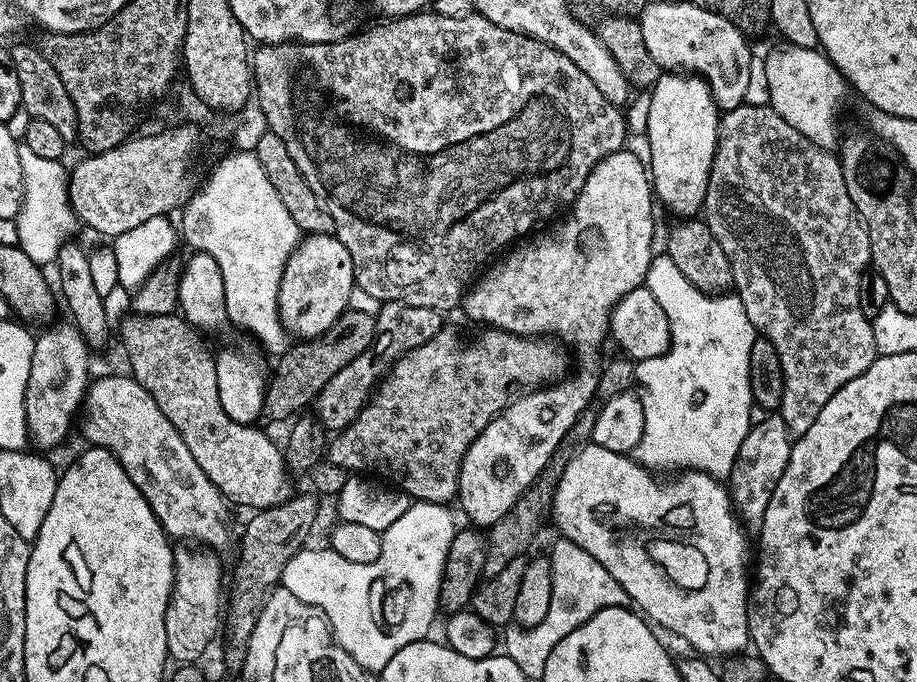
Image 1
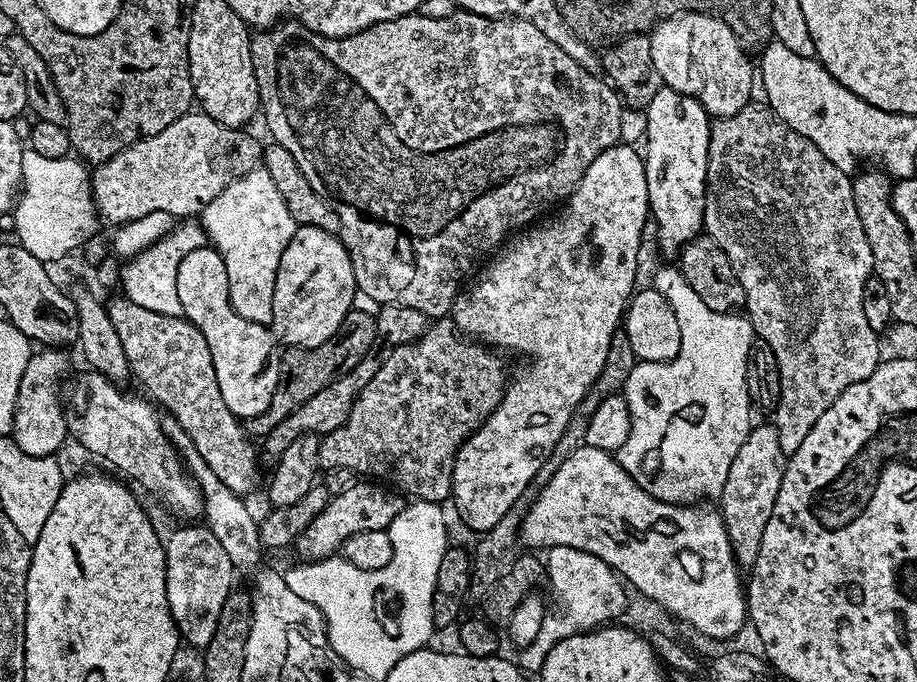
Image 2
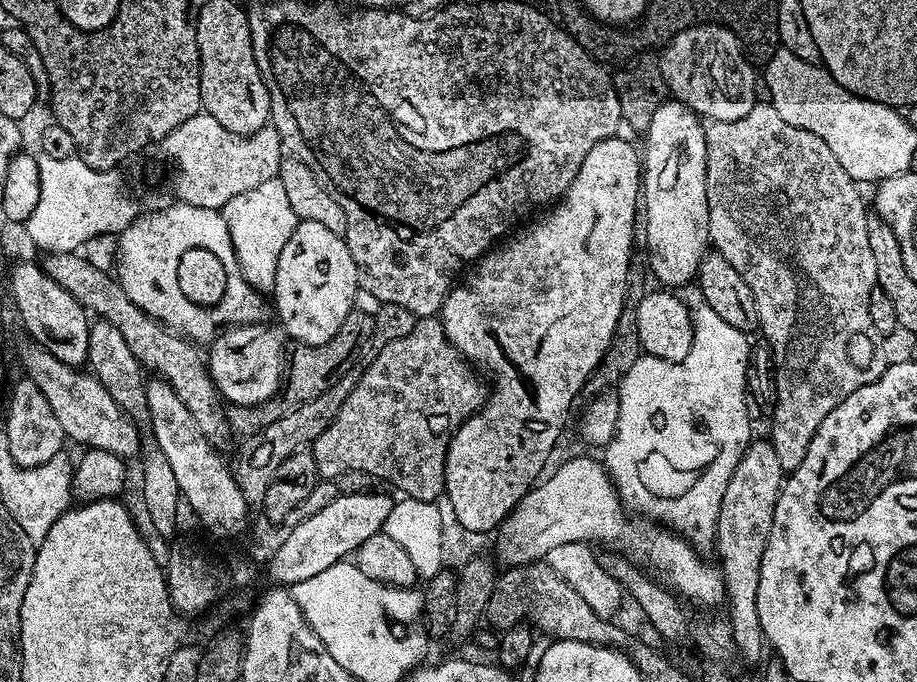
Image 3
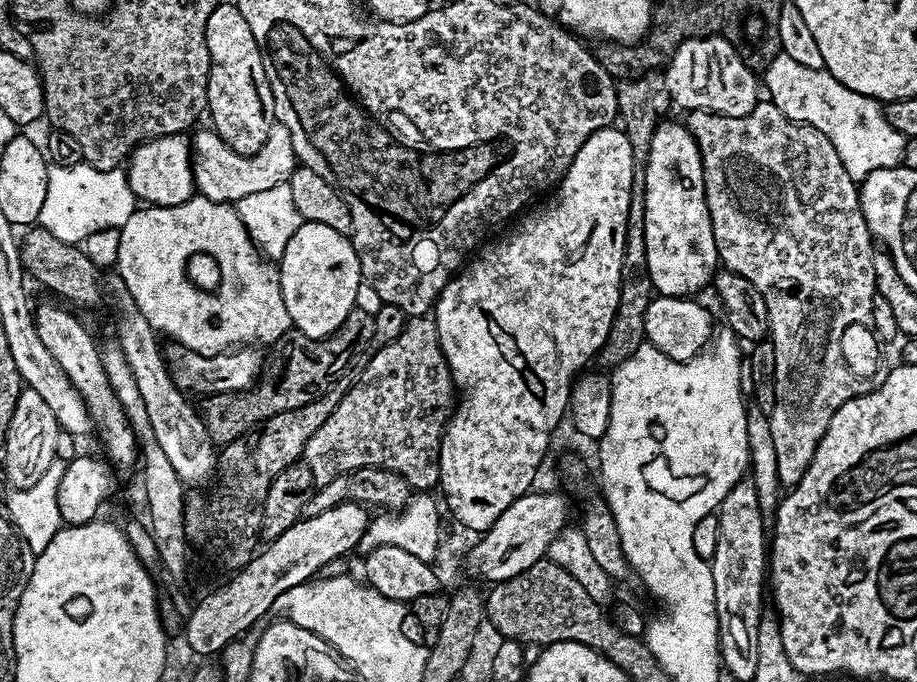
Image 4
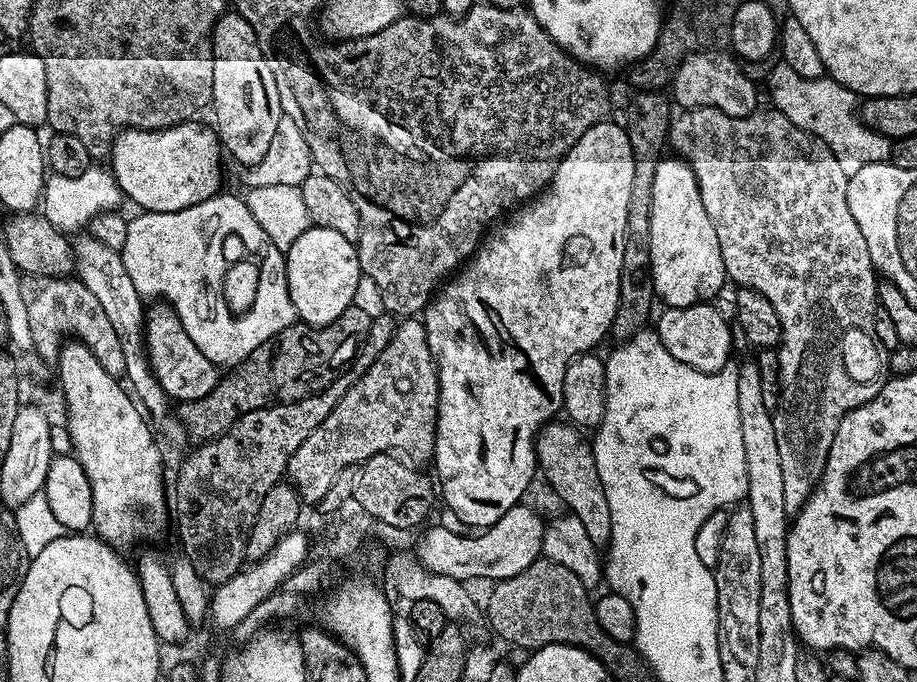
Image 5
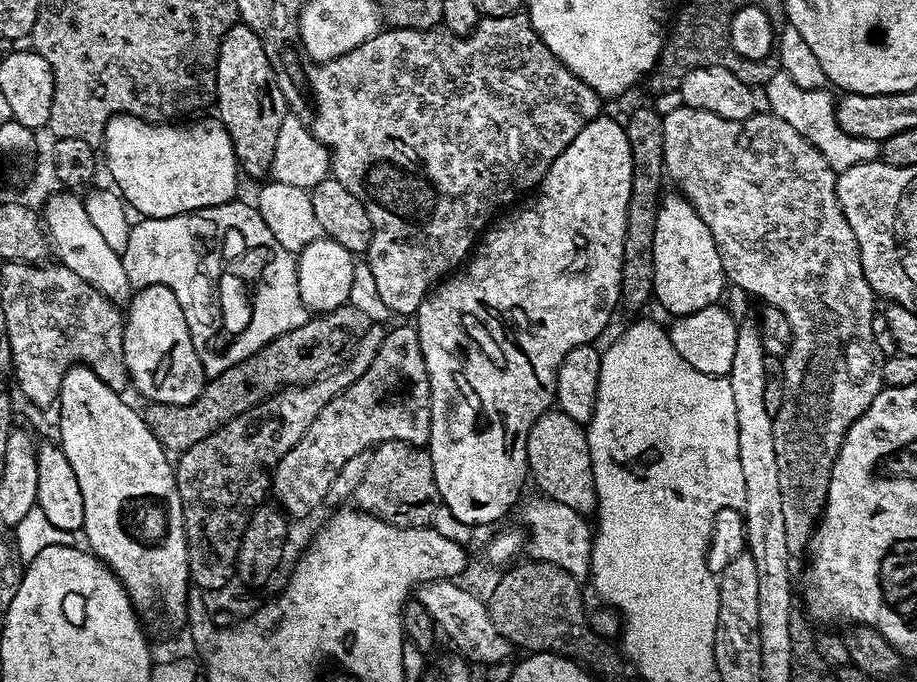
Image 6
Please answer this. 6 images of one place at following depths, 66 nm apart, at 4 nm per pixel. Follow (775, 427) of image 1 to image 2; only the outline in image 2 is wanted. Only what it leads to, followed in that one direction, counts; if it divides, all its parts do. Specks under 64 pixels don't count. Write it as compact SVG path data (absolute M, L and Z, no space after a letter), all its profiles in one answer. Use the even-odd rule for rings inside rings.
M772 422L753 426L734 462L730 462L726 486L722 486L718 497L718 511L724 519L732 553L741 569L751 570L758 558L758 550L762 550L762 533L766 530L766 522L770 522L774 502L778 502L778 486L782 486L785 463L786 453L782 446L778 446L778 430Z

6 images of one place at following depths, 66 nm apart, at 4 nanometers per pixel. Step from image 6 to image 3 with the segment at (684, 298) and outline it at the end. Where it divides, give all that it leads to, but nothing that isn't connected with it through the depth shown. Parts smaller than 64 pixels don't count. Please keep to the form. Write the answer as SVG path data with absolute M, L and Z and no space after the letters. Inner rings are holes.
M669 98L665 100L658 110L650 118L650 126L646 133L648 145L642 148L642 236L648 243L648 264L651 275L656 275L657 285L668 290L680 290L683 284L692 284L696 278L696 272L700 269L700 263L710 251L710 210L706 202L706 138L704 137L704 124L701 117L691 108L688 103L679 98Z

